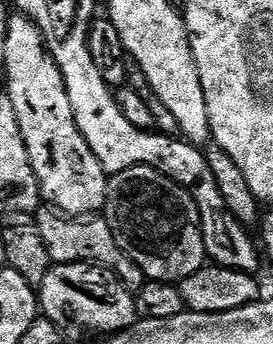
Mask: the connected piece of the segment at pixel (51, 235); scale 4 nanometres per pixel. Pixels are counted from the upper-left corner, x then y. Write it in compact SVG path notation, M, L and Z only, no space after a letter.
M47 205L40 206L33 218L37 229L41 229L41 237L45 241L45 249L49 249L52 264L94 263L115 272L128 291L137 293L142 289L145 282L143 270L123 252L121 245L117 245L106 218L68 217Z

